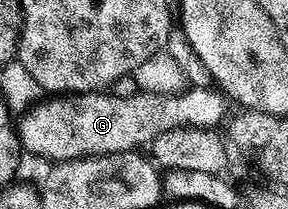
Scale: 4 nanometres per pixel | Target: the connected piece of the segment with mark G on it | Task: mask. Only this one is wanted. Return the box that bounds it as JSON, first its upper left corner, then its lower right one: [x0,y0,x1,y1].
[18,88,226,164]

